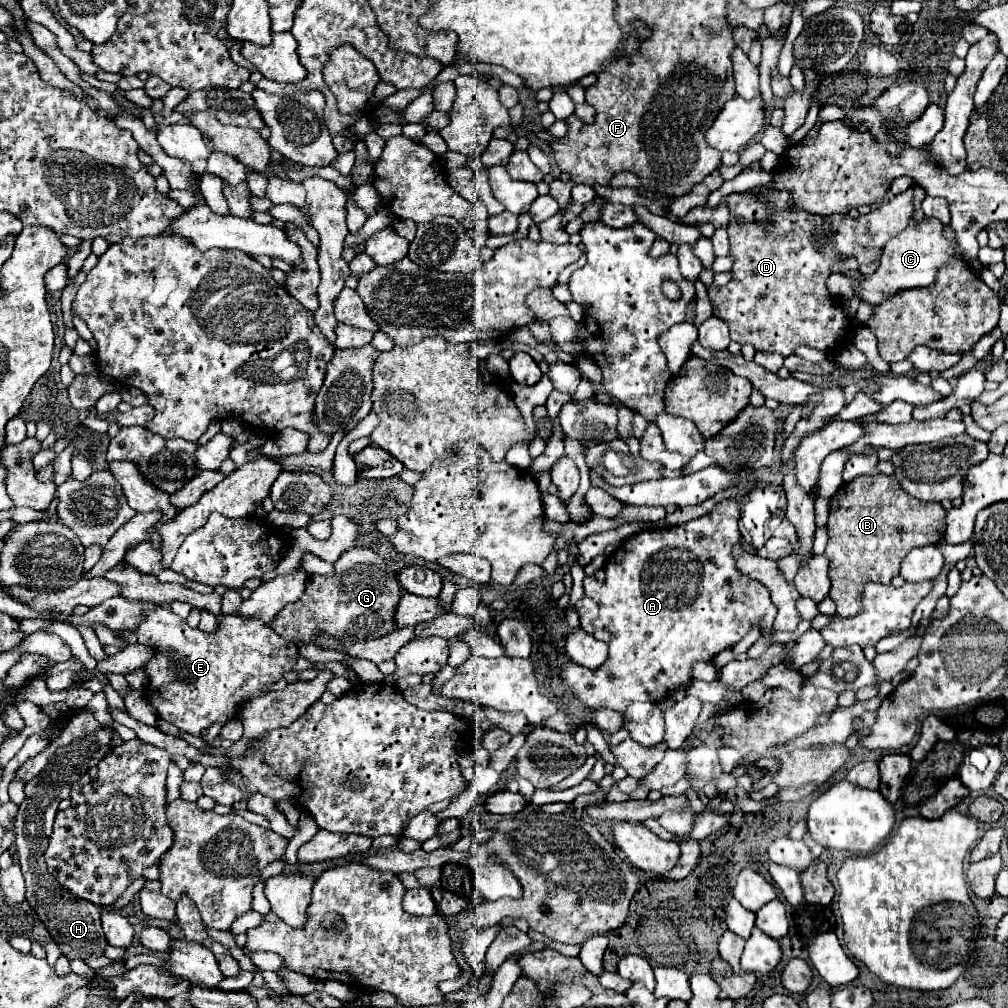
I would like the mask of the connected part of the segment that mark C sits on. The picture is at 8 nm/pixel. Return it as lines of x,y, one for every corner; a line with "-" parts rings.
926,217
922,223
916,223
912,219
908,229
904,229
900,235
896,235
892,241
888,241
884,245
882,257
878,261
880,263
878,269
870,277
864,277
854,285
854,295
862,303
878,305
878,303
882,303
882,299
894,295
898,289
926,287
926,285
934,283
938,265
942,265
942,261
948,261
950,257
960,257
960,251
958,251
958,245
952,245
950,241
946,241
942,237
940,221

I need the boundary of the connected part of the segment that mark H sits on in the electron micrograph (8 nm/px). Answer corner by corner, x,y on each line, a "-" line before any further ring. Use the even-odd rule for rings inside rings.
102,725
96,733
86,733
78,739
74,739
72,743
68,743
66,749
58,749
56,755
48,761
46,769
42,769
42,773
38,777
34,777
32,781
26,783
26,787
24,787
26,799
20,803
16,823
14,823
20,867
22,867
22,875
26,879
26,901
36,911
36,915
46,925
48,933
52,935
54,943
62,949
62,953
68,959
86,959
92,955
96,955
96,957
104,955
106,939
104,939
104,931
102,931
102,923
100,923
100,909
86,899
74,897
70,891
66,891
56,881
56,877
52,877
48,873
46,861
44,861
44,851
48,847
48,839
52,833
52,823
54,823
54,815
58,811
58,803
64,797
68,797
70,785
112,749
110,745
114,739
116,739
114,727

